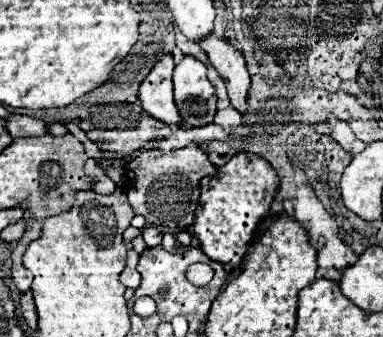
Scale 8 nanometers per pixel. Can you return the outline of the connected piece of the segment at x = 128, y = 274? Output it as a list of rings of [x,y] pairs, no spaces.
[[[127,268],[127,270],[121,274],[121,282],[123,282],[125,286],[129,286],[129,288],[137,288],[139,282],[141,282],[141,274],[139,274],[137,270]]]

